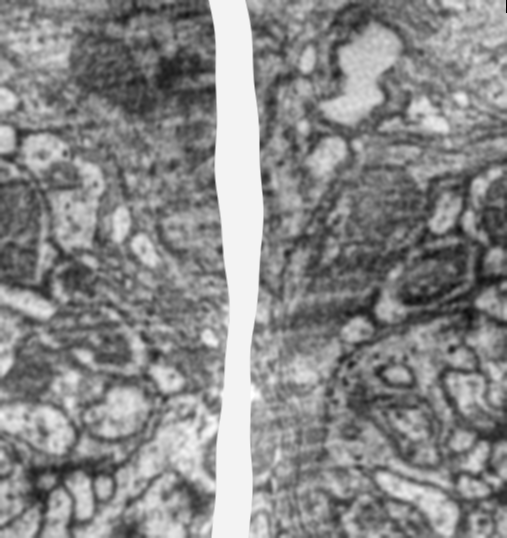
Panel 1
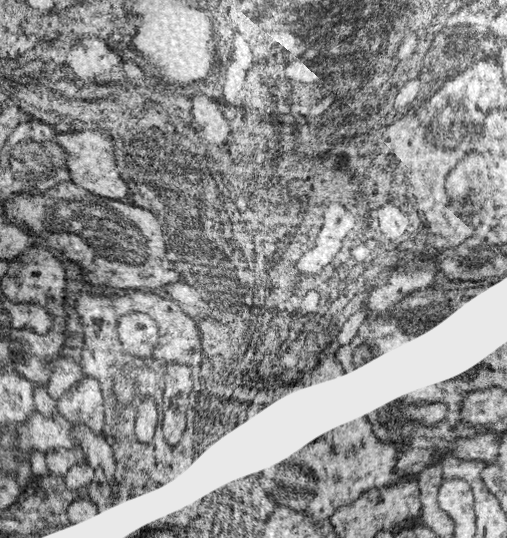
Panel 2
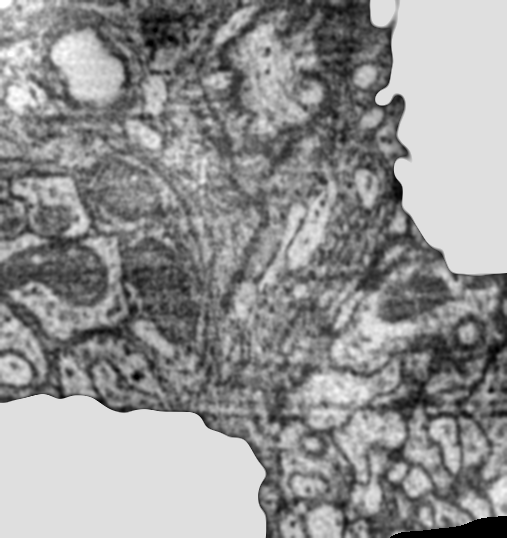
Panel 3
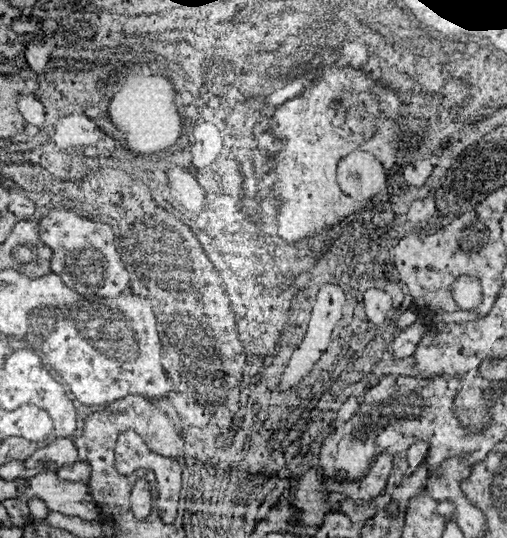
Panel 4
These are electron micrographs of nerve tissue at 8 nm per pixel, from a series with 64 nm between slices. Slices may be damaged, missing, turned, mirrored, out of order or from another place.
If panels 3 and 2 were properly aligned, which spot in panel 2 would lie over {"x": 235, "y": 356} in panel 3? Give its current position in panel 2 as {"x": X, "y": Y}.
{"x": 249, "y": 361}

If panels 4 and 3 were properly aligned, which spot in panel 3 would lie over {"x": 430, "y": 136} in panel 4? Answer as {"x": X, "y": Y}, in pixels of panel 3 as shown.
{"x": 371, "y": 40}

